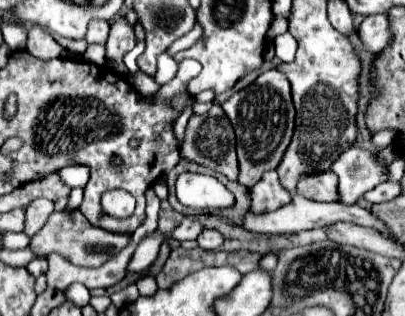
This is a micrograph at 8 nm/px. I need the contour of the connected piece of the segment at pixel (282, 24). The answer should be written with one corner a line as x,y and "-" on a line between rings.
276,17
274,23
272,23
272,27
270,27
270,31
268,31
268,35
266,35
266,39
272,41
274,37
278,37
284,31
288,31
288,21
284,17

